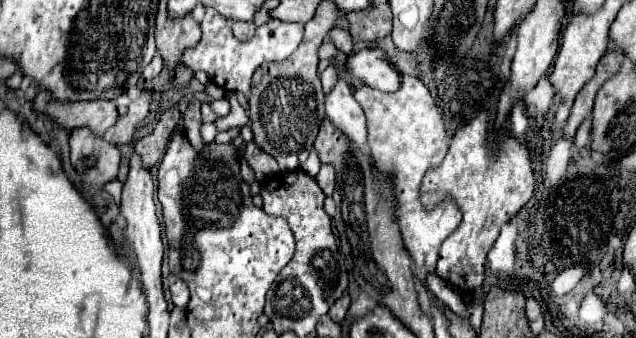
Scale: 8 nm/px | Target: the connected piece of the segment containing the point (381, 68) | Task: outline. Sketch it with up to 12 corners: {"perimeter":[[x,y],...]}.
{"perimeter":[[380,48],[348,56],[348,72],[376,90],[396,92],[398,70]]}

